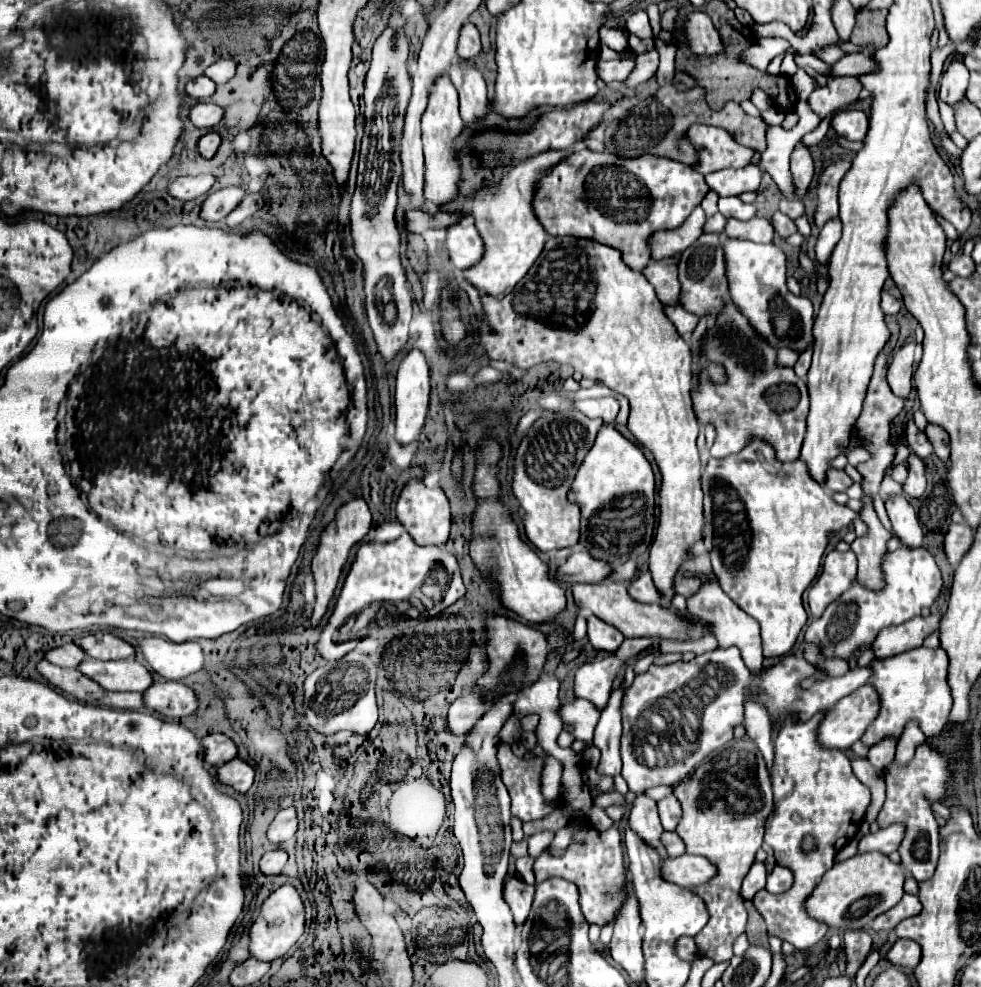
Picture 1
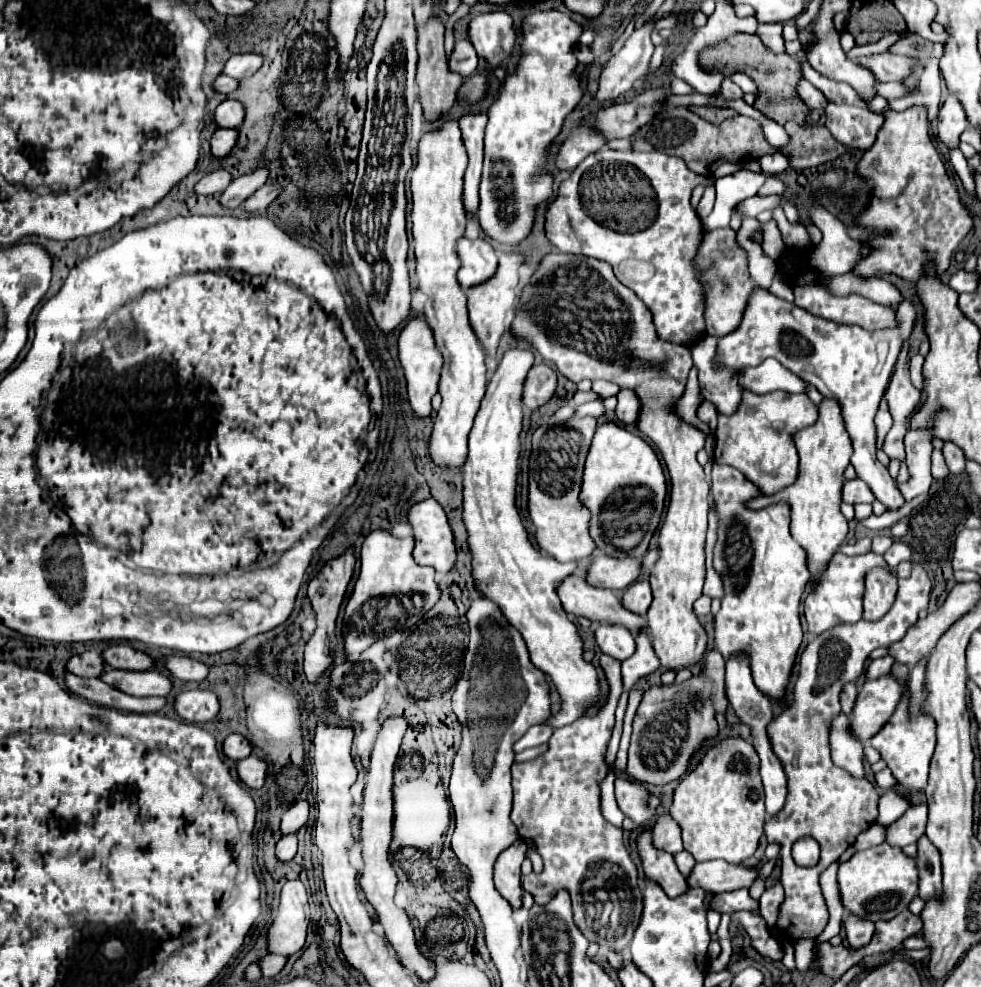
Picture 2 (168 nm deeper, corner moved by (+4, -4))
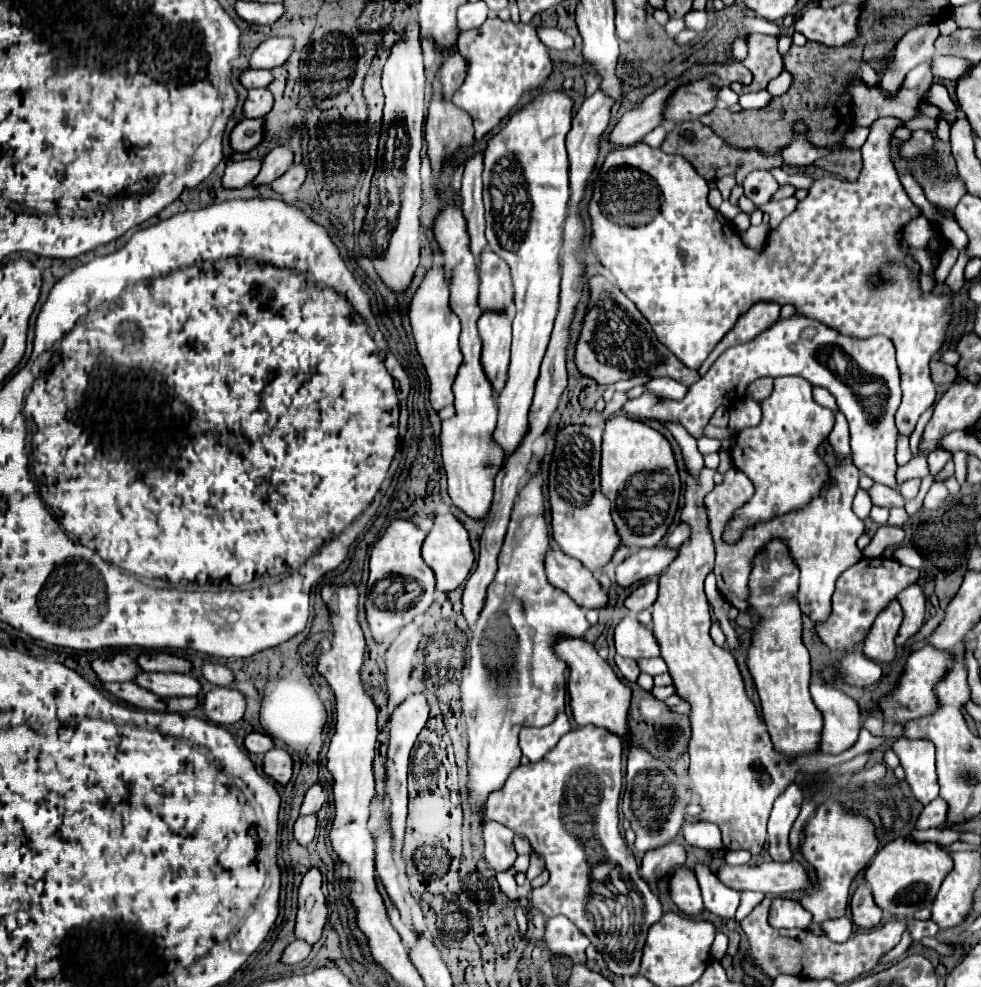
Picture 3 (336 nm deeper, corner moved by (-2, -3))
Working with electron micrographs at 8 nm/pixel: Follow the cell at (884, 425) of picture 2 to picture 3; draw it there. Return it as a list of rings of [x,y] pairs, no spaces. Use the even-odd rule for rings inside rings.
[[[901,434],[898,435],[895,457],[898,466],[903,466],[912,459],[908,437]]]

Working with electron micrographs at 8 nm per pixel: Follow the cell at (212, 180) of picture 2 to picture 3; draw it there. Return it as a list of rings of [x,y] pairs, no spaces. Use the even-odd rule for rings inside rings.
[[[244,159],[238,163],[230,163],[226,167],[222,185],[226,189],[238,189],[244,185],[250,185],[252,179],[256,179],[256,175],[262,169],[262,159]]]

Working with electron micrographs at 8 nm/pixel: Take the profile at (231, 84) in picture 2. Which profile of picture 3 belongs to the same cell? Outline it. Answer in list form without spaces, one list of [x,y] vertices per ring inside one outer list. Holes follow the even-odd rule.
[[[248,69],[240,75],[240,83],[246,89],[254,89],[254,87],[268,87],[272,83],[272,73],[266,69]]]

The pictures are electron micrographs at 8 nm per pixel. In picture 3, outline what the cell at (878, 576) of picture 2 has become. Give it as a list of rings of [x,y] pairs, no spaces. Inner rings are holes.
[[[894,599],[874,621],[872,631],[864,641],[864,655],[878,663],[892,663],[896,657],[896,635],[902,625],[902,607]]]

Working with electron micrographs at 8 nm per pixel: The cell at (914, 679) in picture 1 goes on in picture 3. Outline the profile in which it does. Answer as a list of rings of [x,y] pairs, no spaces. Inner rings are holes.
[[[900,737],[892,745],[894,753],[900,757],[906,781],[912,787],[914,797],[928,805],[936,799],[938,779],[936,779],[936,767],[934,767],[934,745],[930,741],[912,741],[906,737]]]

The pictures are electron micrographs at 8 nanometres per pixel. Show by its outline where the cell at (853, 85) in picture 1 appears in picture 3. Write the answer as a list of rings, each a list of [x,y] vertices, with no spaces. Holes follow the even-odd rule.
[[[932,83],[932,87],[930,87],[928,95],[930,95],[932,105],[940,107],[940,109],[942,109],[942,111],[946,111],[946,113],[956,113],[956,111],[960,109],[960,107],[950,99],[950,95],[948,95],[946,87],[944,87],[944,85],[940,85],[940,83]]]

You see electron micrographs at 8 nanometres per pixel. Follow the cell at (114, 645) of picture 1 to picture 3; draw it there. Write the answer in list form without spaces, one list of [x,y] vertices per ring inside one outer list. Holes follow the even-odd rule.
[[[146,651],[138,657],[138,665],[144,671],[174,671],[174,673],[188,673],[192,671],[192,663],[184,657],[160,653],[160,651]]]

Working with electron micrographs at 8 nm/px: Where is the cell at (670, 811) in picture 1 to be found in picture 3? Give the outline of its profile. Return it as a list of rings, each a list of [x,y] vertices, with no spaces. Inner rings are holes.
[[[670,843],[670,845],[664,845],[660,849],[648,851],[644,855],[640,875],[644,877],[644,881],[648,885],[654,885],[656,881],[664,879],[670,871],[674,871],[676,867],[682,867],[684,863],[686,863],[684,847],[678,843]]]

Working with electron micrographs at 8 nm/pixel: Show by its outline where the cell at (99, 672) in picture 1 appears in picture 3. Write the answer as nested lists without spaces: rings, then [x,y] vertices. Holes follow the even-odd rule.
[[[142,671],[136,677],[136,683],[160,697],[176,695],[198,695],[202,685],[196,677],[184,673],[146,673]]]

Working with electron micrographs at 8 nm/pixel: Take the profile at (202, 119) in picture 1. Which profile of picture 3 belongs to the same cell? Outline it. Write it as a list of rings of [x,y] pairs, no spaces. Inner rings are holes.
[[[250,89],[248,99],[244,103],[246,117],[264,117],[268,111],[272,111],[274,95],[268,89]]]

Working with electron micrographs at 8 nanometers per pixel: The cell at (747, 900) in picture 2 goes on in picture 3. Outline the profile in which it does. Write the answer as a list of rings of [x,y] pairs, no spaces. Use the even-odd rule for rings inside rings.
[[[696,865],[696,877],[702,889],[704,907],[722,919],[732,919],[740,903],[740,893],[726,887],[706,865]]]

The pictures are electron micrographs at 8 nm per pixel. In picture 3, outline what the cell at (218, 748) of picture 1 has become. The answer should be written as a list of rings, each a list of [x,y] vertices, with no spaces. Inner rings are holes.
[[[250,733],[250,735],[246,737],[244,745],[246,745],[246,749],[248,749],[250,753],[254,753],[254,755],[262,755],[262,753],[268,753],[270,749],[274,749],[272,737],[268,737],[268,735],[264,735],[264,733]]]

